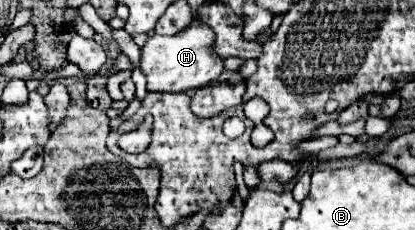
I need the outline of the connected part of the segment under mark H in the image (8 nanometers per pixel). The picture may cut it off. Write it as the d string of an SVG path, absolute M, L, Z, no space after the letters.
M192 22L190 28L176 36L152 36L142 46L140 70L146 76L150 92L188 92L202 88L220 76L222 58L208 50L214 42L214 32L204 22Z

